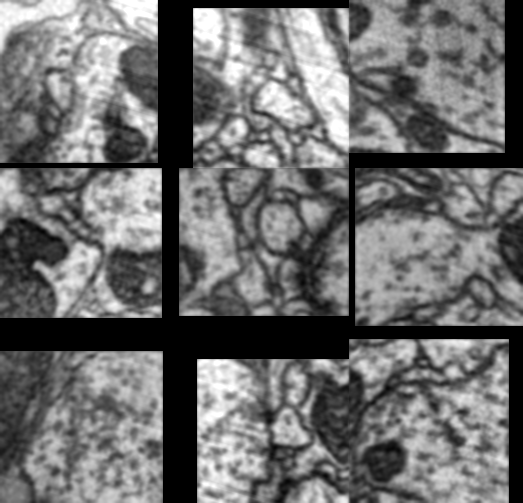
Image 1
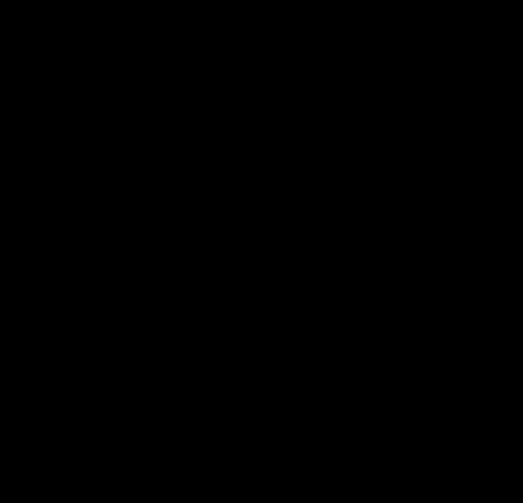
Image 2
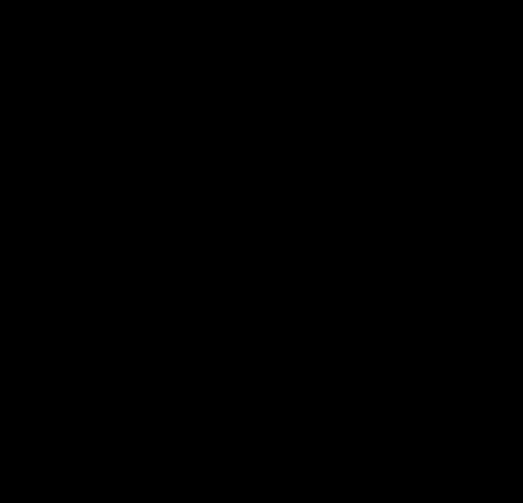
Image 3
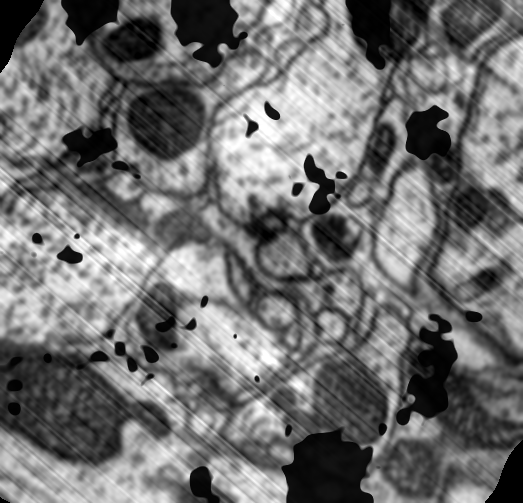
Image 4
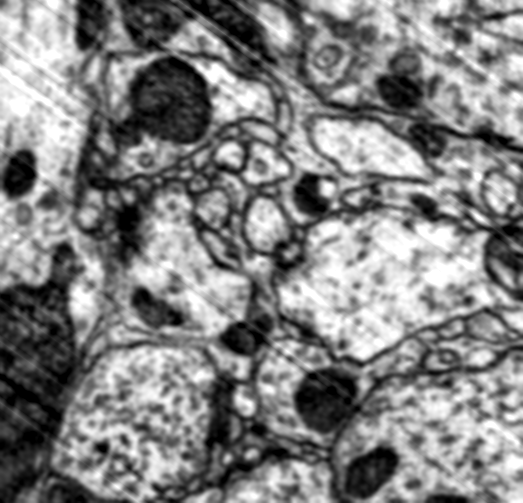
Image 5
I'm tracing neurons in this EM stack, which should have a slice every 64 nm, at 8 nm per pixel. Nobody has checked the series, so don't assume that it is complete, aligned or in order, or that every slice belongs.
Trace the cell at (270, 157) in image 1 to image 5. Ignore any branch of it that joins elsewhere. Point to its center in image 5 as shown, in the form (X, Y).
(231, 155)

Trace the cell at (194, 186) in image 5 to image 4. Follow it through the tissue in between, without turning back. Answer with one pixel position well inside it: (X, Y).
(291, 337)

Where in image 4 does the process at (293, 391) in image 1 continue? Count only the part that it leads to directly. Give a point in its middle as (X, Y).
(155, 204)

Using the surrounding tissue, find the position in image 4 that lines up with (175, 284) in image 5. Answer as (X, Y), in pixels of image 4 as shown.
(189, 310)

